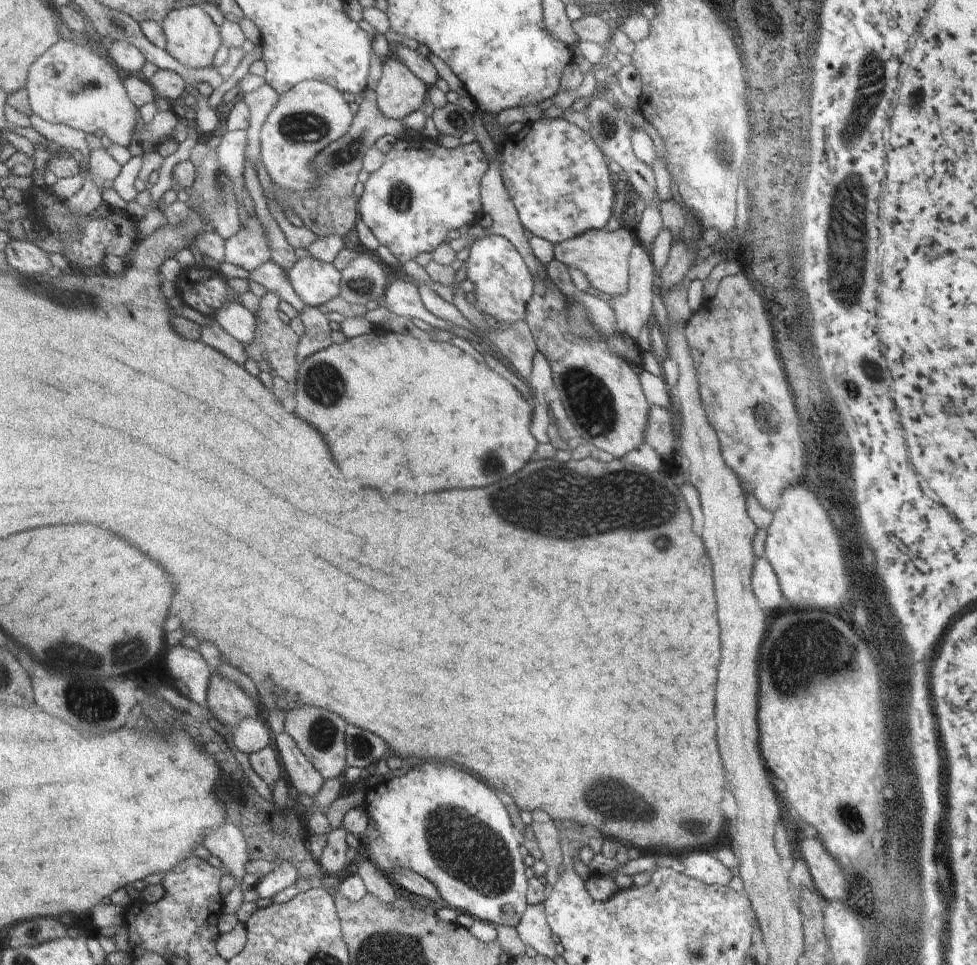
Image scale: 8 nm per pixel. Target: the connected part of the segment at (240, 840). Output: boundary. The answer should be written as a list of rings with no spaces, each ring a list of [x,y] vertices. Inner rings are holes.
[[[229,823],[218,826],[218,830],[212,830],[210,838],[206,838],[206,847],[222,860],[239,883],[246,880],[249,861],[248,842],[241,828]]]

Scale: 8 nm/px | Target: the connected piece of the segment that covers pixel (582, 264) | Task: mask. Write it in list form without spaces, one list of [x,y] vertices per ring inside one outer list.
[[[623,227],[612,232],[608,230],[592,230],[578,238],[562,242],[555,246],[555,257],[568,268],[582,270],[592,280],[594,288],[614,295],[629,293],[631,279],[631,262],[634,248],[638,244],[635,229]]]

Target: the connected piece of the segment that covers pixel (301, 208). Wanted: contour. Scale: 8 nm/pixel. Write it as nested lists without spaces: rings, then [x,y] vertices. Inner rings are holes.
[[[368,92],[361,99],[361,110],[356,116],[354,127],[350,134],[344,136],[342,140],[330,146],[329,149],[324,150],[324,152],[314,160],[313,169],[308,171],[311,178],[306,182],[302,192],[284,188],[284,186],[280,186],[278,182],[274,182],[274,194],[276,194],[276,200],[278,200],[280,208],[282,208],[282,210],[294,210],[294,212],[304,220],[305,227],[312,230],[315,234],[318,234],[320,237],[332,236],[332,234],[350,236],[350,232],[352,234],[352,230],[354,231],[354,228],[357,228],[357,222],[360,220],[360,199],[354,194],[354,188],[358,186],[358,182],[361,182],[361,175],[364,173],[364,156],[366,156],[372,148],[376,148],[376,142],[378,142],[380,138],[384,138],[386,135],[393,135],[398,139],[404,139],[406,138],[406,131],[410,129],[403,121],[388,118],[388,116],[382,114],[376,92]]]

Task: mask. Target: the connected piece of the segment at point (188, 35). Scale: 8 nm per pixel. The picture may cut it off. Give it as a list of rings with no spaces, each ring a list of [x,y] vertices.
[[[190,5],[186,8],[173,10],[169,18],[162,24],[168,36],[168,48],[166,51],[178,58],[180,62],[192,68],[211,68],[214,66],[216,54],[222,48],[223,37],[220,36],[218,24],[214,21],[210,12],[202,5]]]

